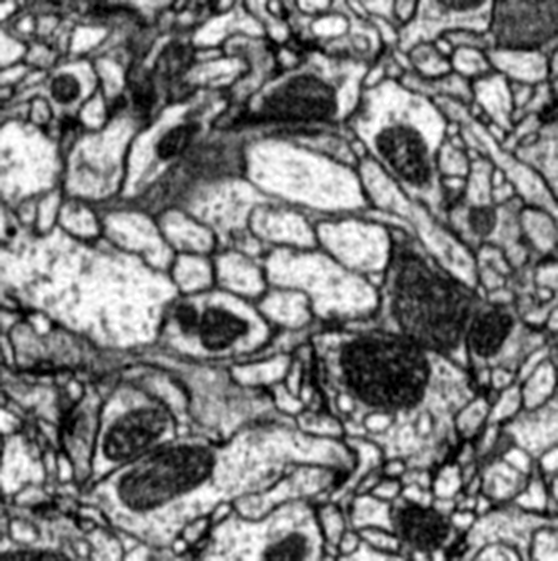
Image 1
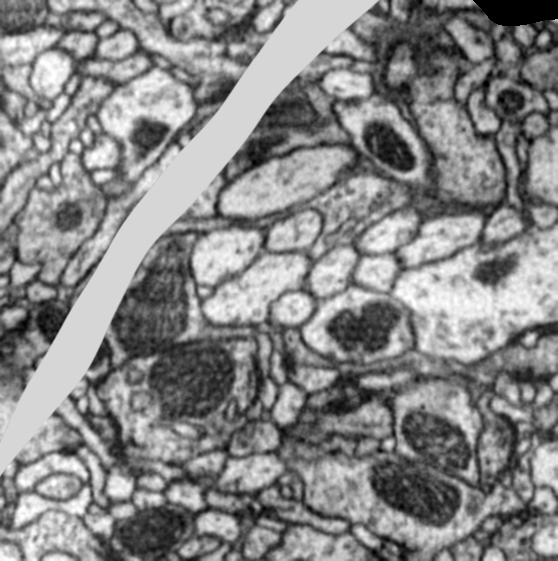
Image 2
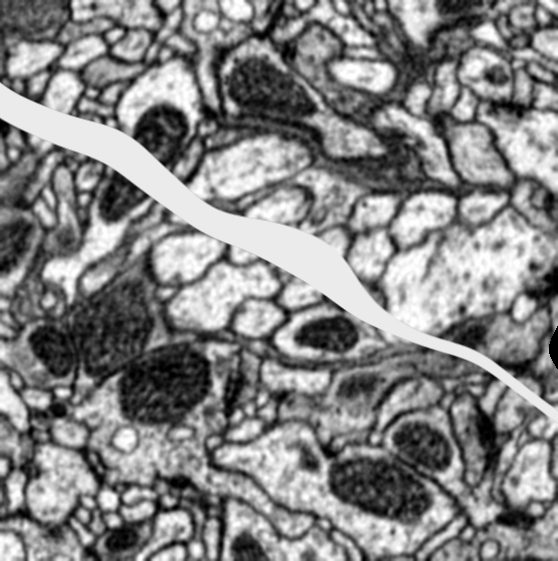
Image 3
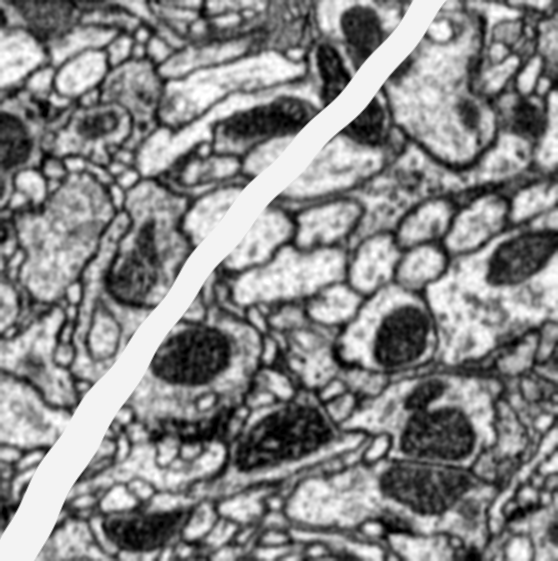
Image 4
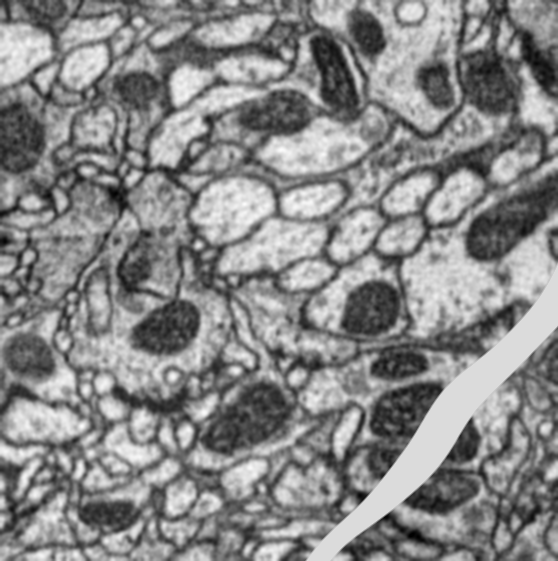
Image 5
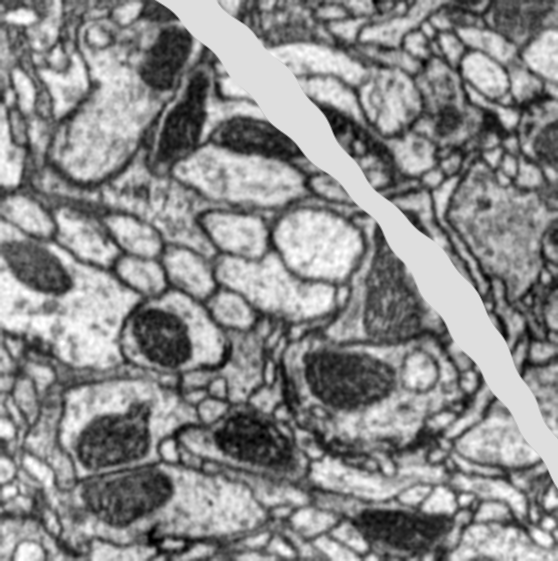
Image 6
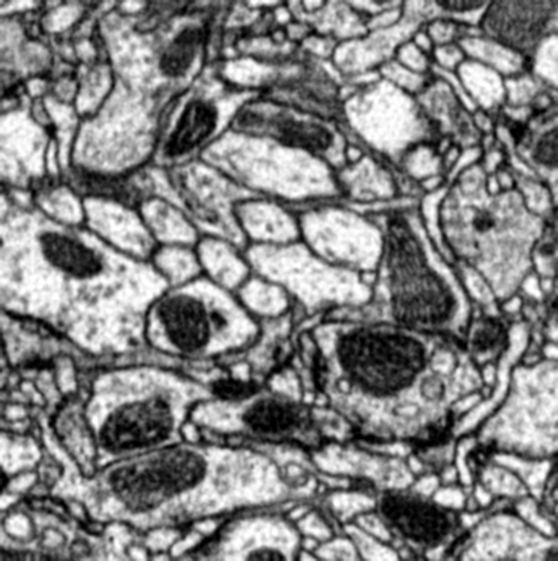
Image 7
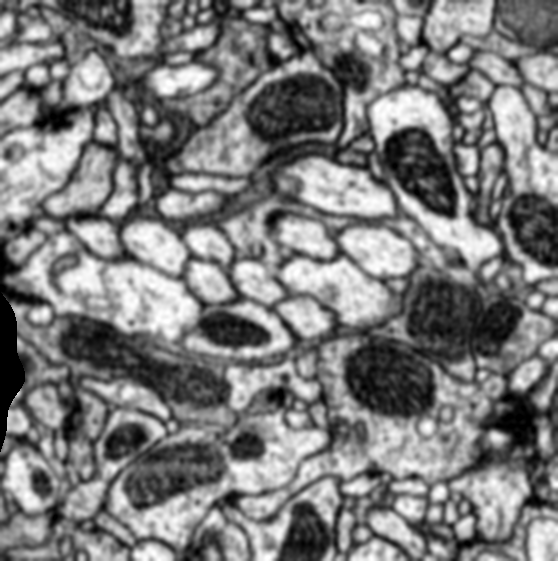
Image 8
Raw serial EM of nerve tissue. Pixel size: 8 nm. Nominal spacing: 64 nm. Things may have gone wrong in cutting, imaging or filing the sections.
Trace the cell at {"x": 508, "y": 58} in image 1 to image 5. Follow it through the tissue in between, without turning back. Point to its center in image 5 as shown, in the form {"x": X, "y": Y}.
{"x": 79, "y": 31}

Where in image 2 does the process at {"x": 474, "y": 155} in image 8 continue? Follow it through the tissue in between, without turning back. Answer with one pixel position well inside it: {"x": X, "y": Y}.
{"x": 107, "y": 153}

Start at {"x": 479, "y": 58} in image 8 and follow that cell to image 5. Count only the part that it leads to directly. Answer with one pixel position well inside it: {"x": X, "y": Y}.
{"x": 125, "y": 38}

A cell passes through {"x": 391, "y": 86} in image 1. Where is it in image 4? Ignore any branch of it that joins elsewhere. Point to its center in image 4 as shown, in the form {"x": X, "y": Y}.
{"x": 183, "y": 100}

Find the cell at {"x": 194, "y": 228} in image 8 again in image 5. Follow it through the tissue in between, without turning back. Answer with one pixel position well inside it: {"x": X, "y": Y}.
{"x": 407, "y": 197}

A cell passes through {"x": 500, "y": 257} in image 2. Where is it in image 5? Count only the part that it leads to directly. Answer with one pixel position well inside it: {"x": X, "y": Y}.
{"x": 463, "y": 274}

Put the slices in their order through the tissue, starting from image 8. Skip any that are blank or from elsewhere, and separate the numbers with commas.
8, 3, 1, 2, 7, 6, 4, 5

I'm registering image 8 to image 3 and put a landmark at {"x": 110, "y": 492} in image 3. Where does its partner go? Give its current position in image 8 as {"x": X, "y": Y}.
{"x": 441, "y": 481}

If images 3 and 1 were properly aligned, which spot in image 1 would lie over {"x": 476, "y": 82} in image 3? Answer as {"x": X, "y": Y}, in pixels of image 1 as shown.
{"x": 87, "y": 93}

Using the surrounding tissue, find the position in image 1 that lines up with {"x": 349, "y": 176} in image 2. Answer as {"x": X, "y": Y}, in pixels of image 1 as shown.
{"x": 219, "y": 168}

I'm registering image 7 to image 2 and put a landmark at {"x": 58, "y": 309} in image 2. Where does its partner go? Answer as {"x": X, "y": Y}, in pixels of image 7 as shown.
{"x": 484, "y": 320}

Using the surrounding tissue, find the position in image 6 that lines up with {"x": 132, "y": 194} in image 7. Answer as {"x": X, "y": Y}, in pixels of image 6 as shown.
{"x": 108, "y": 212}

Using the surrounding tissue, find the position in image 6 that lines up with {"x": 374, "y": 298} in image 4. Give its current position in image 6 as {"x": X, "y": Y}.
{"x": 184, "y": 299}

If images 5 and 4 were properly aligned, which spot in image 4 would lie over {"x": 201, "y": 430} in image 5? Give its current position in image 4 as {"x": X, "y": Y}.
{"x": 227, "y": 452}

